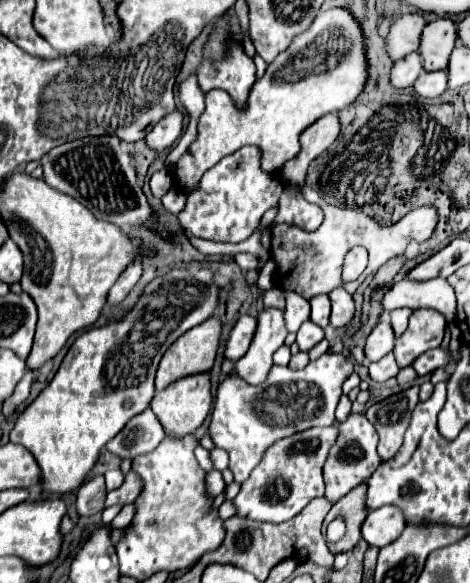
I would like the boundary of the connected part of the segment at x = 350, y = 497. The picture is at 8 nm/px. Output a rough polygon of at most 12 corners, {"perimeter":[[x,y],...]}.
{"perimeter":[[367,484],[351,490],[335,504],[323,528],[337,516],[347,524],[339,542],[327,542],[333,554],[349,552],[361,540],[367,516]]}

